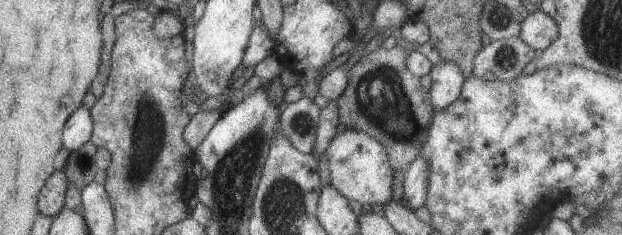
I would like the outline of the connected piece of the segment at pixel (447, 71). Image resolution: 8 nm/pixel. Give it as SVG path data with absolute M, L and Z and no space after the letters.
M443 59L432 65L428 74L431 78L430 100L434 109L439 111L459 95L464 77L455 62Z

